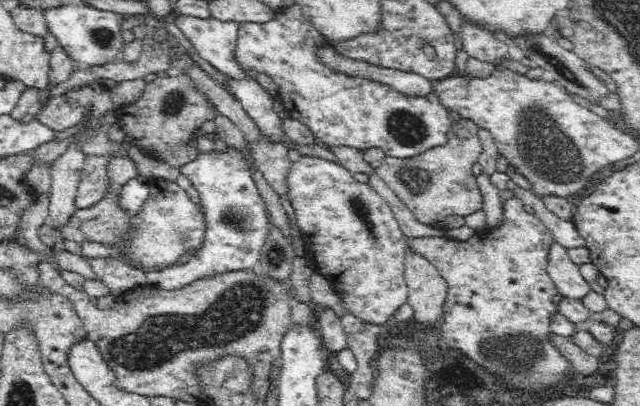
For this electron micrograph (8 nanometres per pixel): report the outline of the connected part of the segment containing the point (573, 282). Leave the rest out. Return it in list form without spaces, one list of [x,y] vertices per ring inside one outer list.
[[[550,244],[550,256],[547,257],[546,270],[554,281],[560,295],[582,301],[590,292],[592,286],[580,273],[580,267],[568,256],[567,249],[561,244]]]

